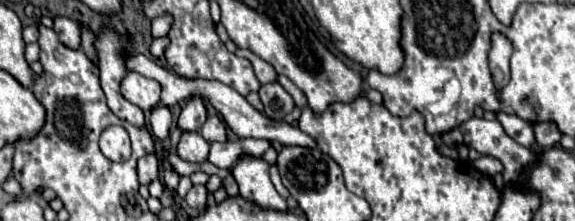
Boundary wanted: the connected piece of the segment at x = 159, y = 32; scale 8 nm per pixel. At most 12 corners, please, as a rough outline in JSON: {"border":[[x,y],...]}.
{"border":[[162,16],[152,20],[152,38],[168,34],[170,18]]}

